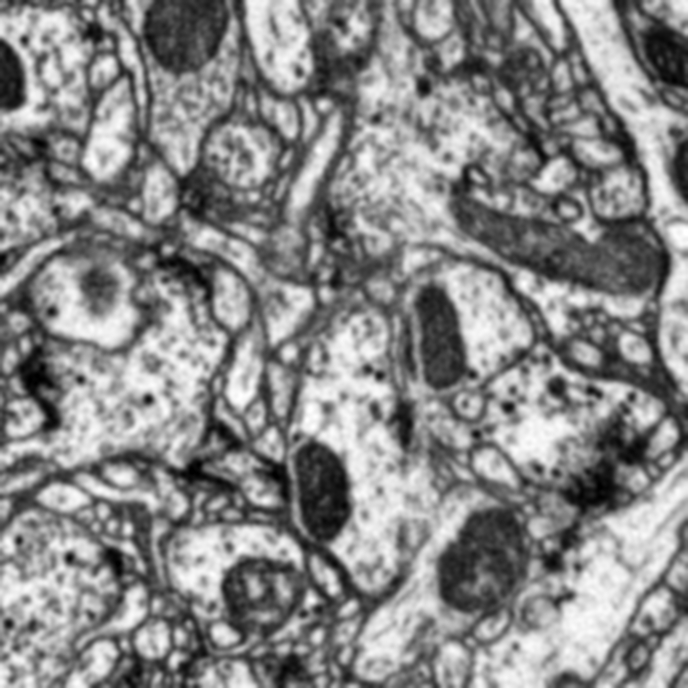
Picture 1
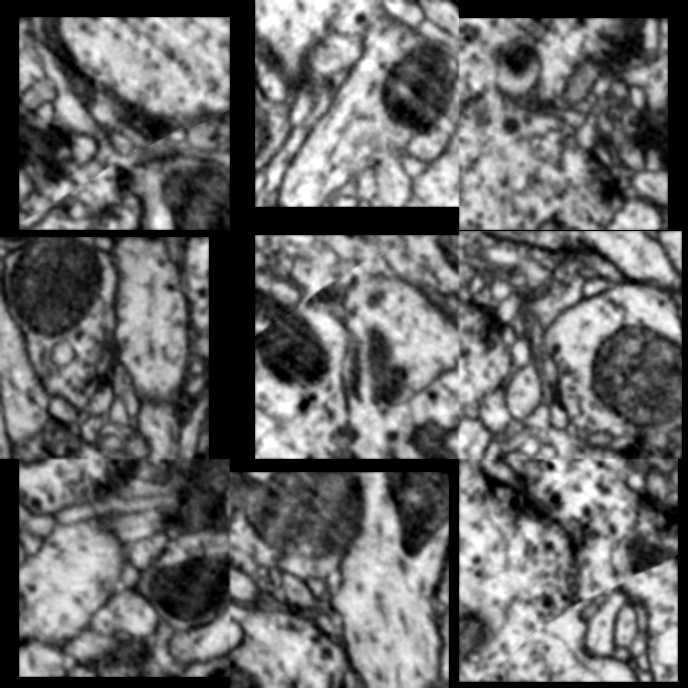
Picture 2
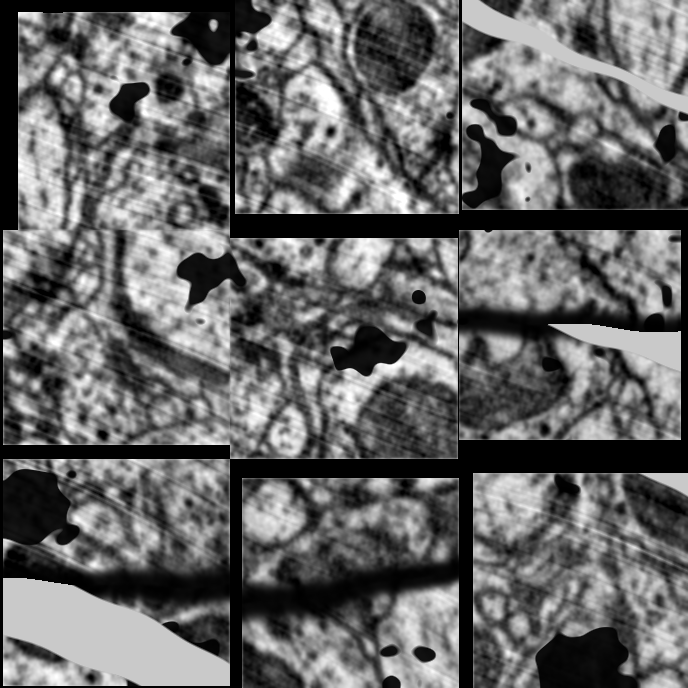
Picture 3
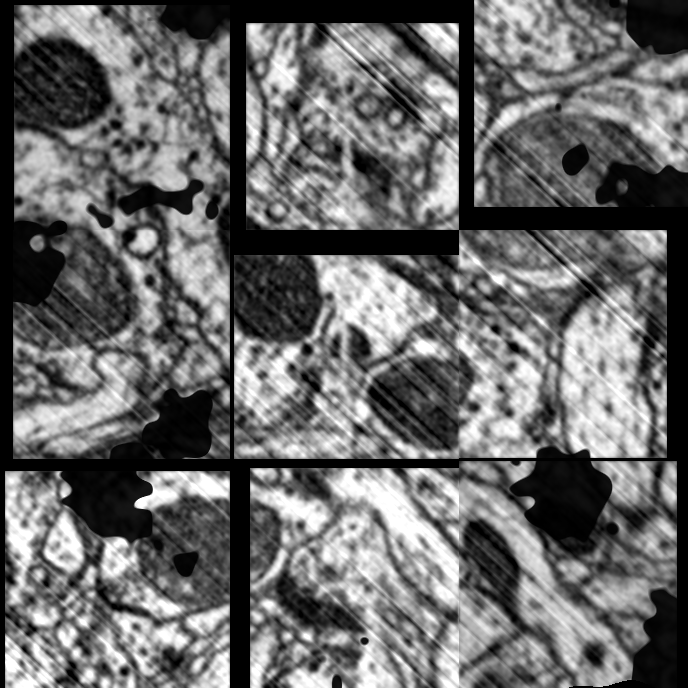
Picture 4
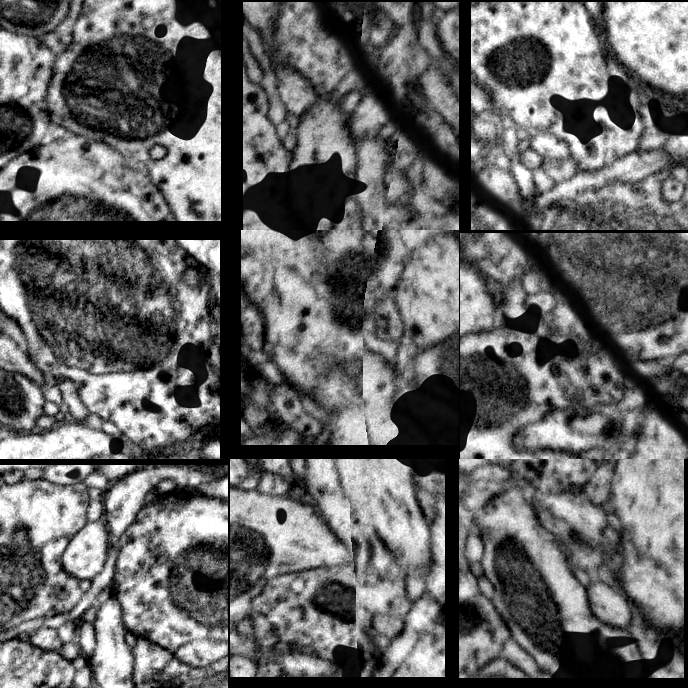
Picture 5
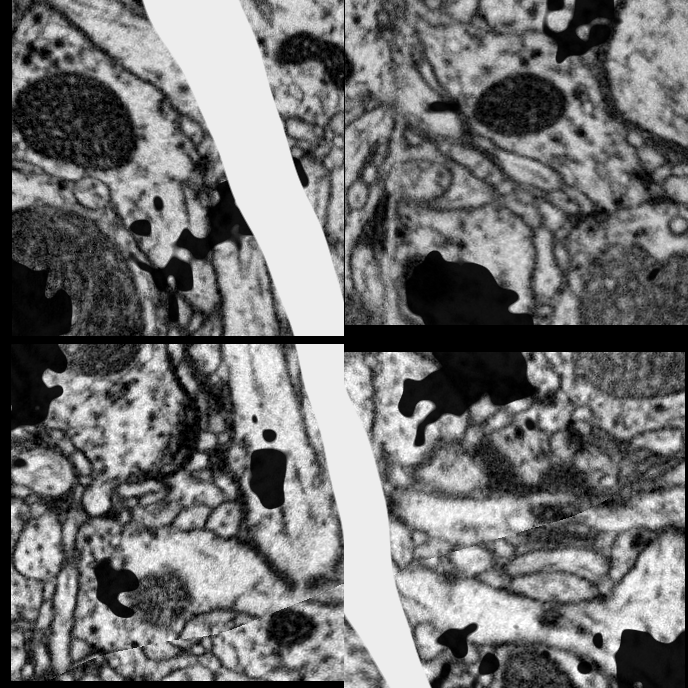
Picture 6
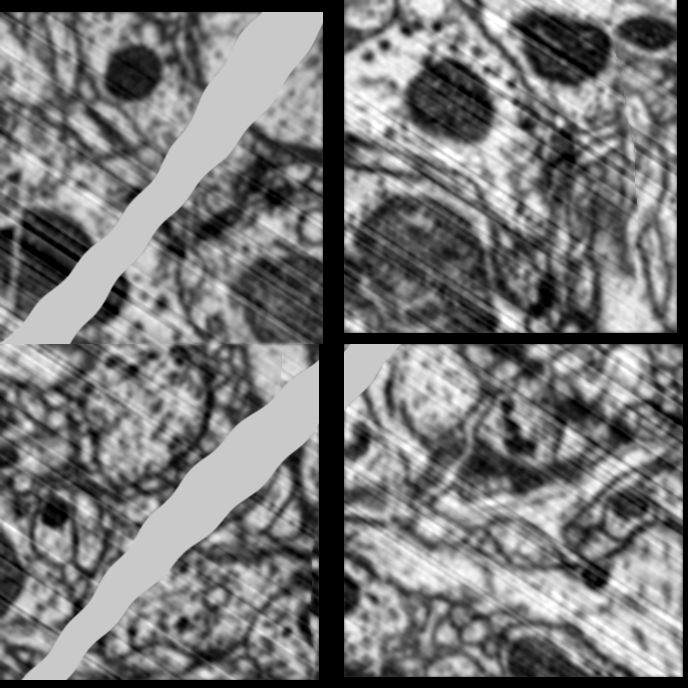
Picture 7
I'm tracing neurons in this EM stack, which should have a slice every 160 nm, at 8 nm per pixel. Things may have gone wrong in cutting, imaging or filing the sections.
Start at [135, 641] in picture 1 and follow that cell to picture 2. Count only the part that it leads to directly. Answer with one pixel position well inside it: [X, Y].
[524, 393]

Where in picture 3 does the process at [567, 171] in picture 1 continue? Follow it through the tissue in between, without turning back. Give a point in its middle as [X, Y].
[275, 513]

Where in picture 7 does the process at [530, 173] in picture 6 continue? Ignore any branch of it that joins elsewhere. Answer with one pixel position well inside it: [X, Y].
[118, 121]

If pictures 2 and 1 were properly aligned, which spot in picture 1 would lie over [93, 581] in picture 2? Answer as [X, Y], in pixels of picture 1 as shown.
[613, 587]

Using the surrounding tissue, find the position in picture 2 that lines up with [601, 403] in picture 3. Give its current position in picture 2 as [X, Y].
[590, 629]

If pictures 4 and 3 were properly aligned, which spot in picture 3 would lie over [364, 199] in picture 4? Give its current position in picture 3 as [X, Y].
[155, 535]

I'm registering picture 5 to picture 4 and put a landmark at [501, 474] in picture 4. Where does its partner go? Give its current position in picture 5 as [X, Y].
[545, 487]

